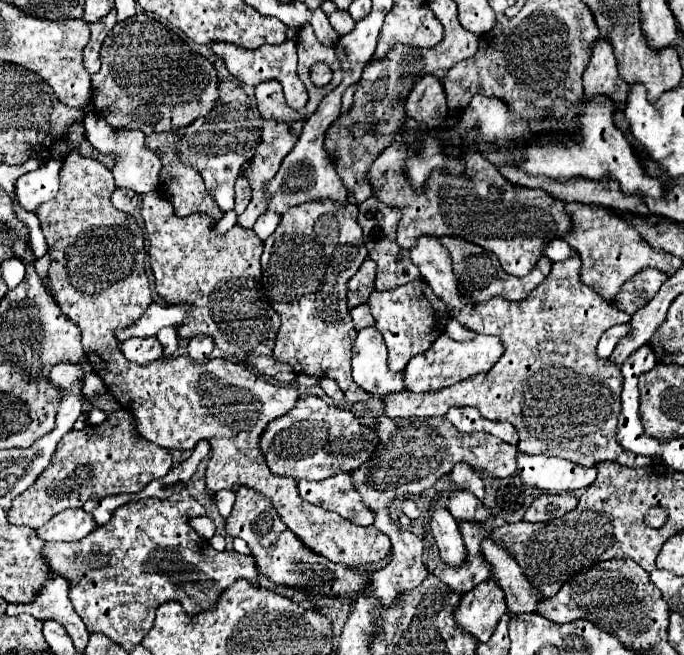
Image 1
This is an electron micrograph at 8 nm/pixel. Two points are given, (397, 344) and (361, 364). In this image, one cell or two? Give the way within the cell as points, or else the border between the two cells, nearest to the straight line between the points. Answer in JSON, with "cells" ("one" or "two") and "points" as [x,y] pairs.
{"cells":"two","points":[[375,326],[384,338],[384,343],[388,350],[389,366],[395,372],[405,370]]}

